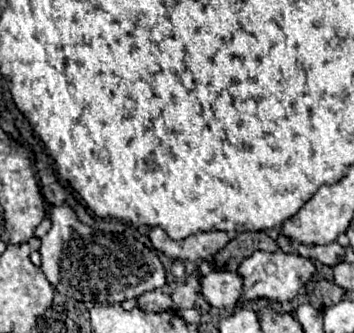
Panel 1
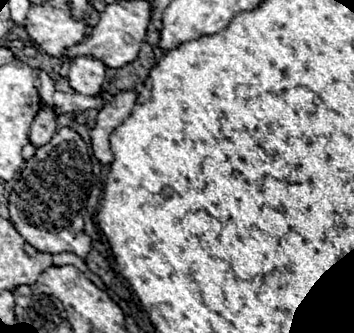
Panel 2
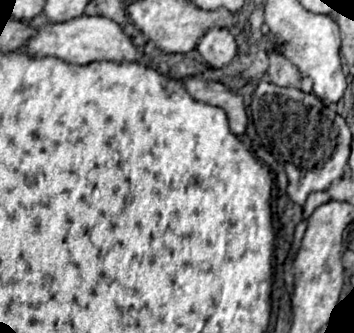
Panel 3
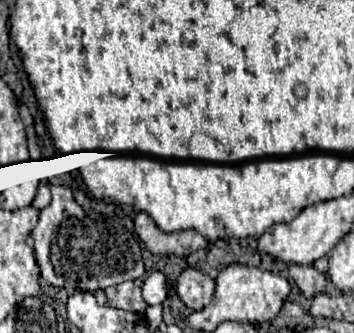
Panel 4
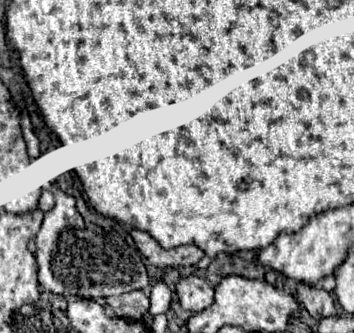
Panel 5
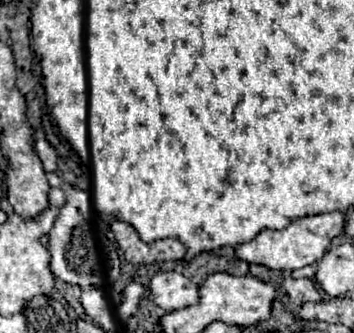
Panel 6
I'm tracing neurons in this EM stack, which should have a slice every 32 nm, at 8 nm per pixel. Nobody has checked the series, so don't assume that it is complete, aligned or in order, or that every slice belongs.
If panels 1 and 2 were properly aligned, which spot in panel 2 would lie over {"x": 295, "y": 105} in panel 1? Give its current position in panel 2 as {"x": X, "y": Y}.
{"x": 284, "y": 88}

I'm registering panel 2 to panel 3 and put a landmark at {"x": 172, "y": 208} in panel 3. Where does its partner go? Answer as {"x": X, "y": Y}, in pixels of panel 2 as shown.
{"x": 200, "y": 204}

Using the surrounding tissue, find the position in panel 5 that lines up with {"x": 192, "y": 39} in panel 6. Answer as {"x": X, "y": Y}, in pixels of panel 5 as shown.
{"x": 201, "y": 34}

